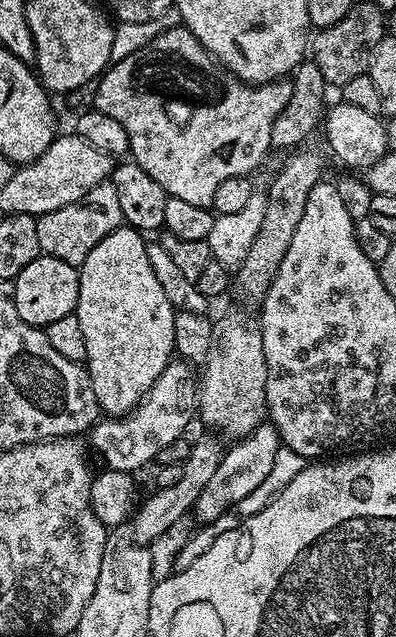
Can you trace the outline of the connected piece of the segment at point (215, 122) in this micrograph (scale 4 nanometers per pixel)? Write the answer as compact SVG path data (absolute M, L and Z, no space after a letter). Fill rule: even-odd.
M181 24L162 32L154 40L150 40L150 44L146 44L146 48L138 48L138 52L134 52L134 56L126 56L126 60L111 63L108 69L100 75L94 89L96 89L95 109L106 112L106 116L114 116L114 120L118 120L118 124L122 124L122 128L126 128L126 136L130 136L131 157L142 168L146 168L146 173L157 184L162 184L168 197L178 197L181 200L186 200L187 203L208 208L211 207L214 192L218 192L218 184L222 184L222 180L230 180L230 176L251 175L253 173L251 170L267 156L268 150L273 149L270 128L274 128L274 120L278 120L278 112L282 112L282 108L286 108L286 100L290 100L292 84L288 80L277 80L263 84L249 84L240 81L235 74L229 72L225 66L221 66L216 61L215 56L190 33L187 26Z

